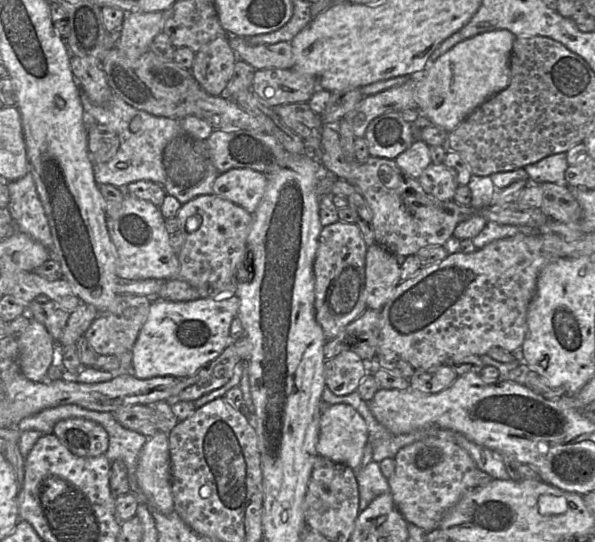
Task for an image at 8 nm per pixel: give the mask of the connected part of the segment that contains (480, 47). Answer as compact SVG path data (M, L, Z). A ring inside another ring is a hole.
M505 29L484 32L456 44L429 68L411 74L418 78L414 98L419 115L424 115L433 125L447 132L453 131L485 101L507 88L511 79L510 59L515 40L515 35Z

